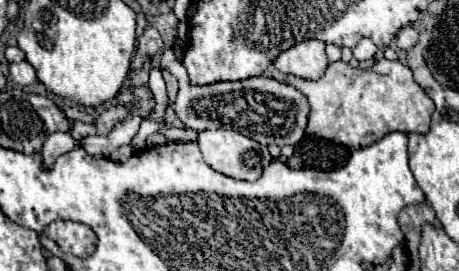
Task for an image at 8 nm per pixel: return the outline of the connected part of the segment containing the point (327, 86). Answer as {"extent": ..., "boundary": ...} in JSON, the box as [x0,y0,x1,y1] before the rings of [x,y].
{"extent":[287,60,435,150],"boundary":[[[379,60],[373,68],[351,68],[345,62],[331,62],[325,70],[325,74],[319,80],[301,80],[295,76],[287,76],[287,84],[293,84],[297,90],[301,90],[309,104],[311,104],[311,114],[309,114],[309,124],[307,132],[325,140],[333,140],[339,144],[345,144],[351,150],[365,148],[377,140],[381,140],[389,132],[427,132],[429,130],[429,120],[435,110],[433,100],[413,80],[413,72],[409,66],[401,62],[391,62],[391,60]]]}

